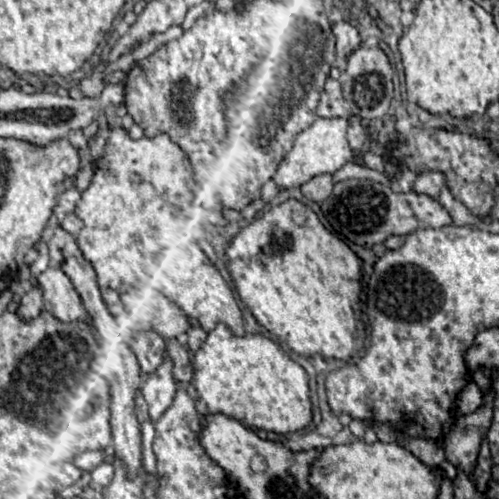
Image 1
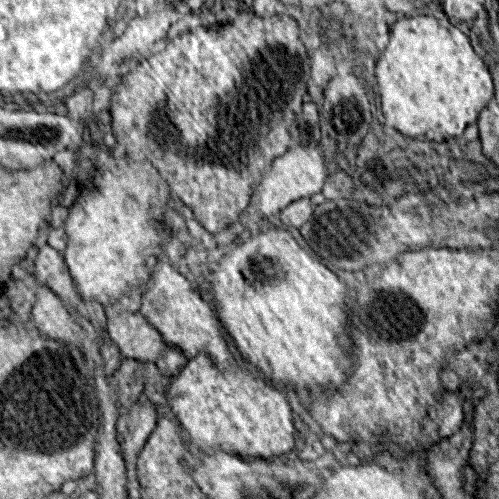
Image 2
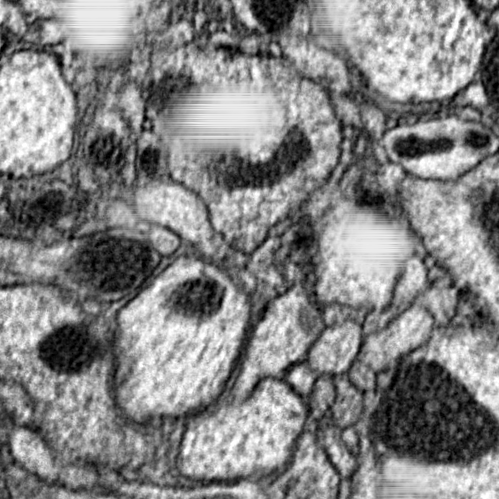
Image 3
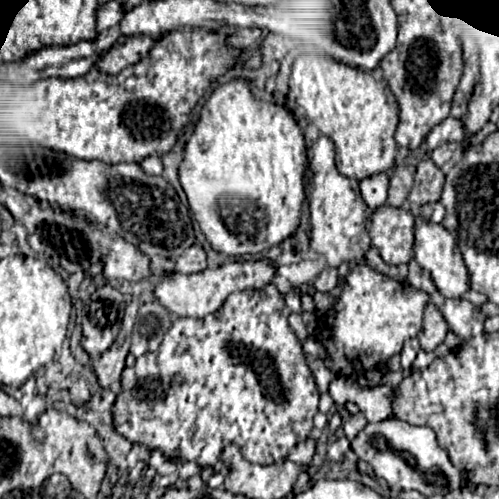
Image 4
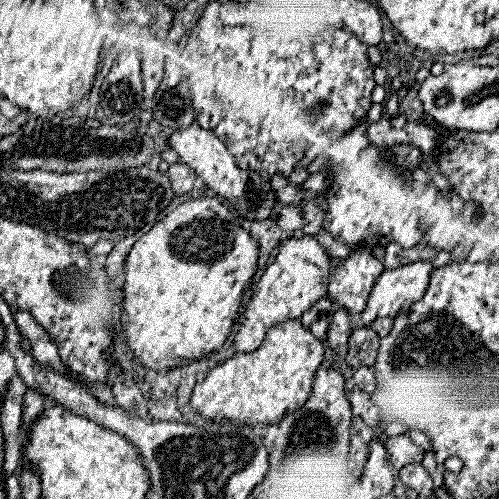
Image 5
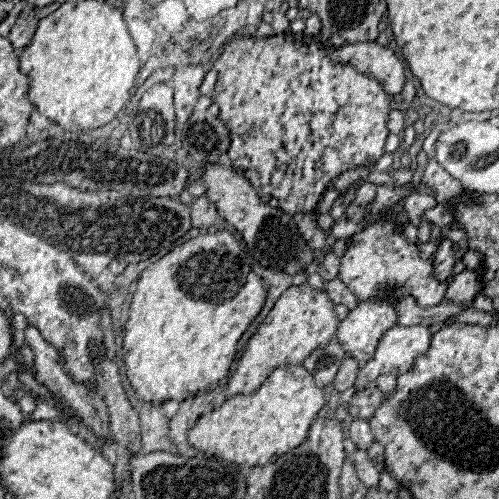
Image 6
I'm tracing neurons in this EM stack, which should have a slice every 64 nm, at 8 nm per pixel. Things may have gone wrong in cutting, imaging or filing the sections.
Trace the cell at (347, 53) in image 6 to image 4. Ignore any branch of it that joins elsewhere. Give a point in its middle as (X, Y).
(268, 483)

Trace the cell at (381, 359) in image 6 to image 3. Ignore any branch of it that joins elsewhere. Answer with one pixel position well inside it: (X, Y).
(410, 330)

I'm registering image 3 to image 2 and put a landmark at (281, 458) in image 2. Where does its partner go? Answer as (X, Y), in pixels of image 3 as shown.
(195, 483)

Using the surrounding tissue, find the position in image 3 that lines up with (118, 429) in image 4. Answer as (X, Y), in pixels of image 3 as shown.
(165, 55)

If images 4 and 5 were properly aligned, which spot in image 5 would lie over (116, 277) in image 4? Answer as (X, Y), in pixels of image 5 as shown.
(118, 131)

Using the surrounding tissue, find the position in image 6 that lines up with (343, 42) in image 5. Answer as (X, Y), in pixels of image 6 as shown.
(364, 86)

